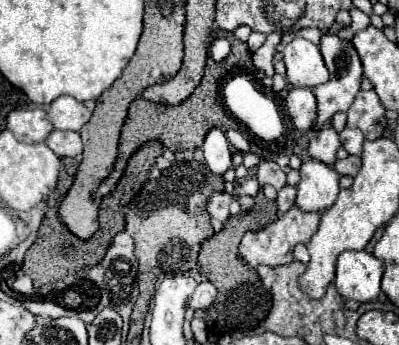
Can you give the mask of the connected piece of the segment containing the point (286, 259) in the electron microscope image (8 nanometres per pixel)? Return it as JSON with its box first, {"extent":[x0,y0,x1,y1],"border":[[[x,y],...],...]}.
{"extent":[239,207,322,267],"border":[[[292,207],[288,213],[284,213],[278,221],[270,223],[268,227],[254,231],[254,233],[246,233],[242,237],[242,243],[239,246],[239,254],[250,267],[258,267],[258,265],[268,265],[268,267],[278,267],[278,265],[286,265],[294,261],[294,247],[298,243],[308,243],[310,237],[316,233],[318,223],[320,223],[322,213],[302,213],[298,207]]]}

